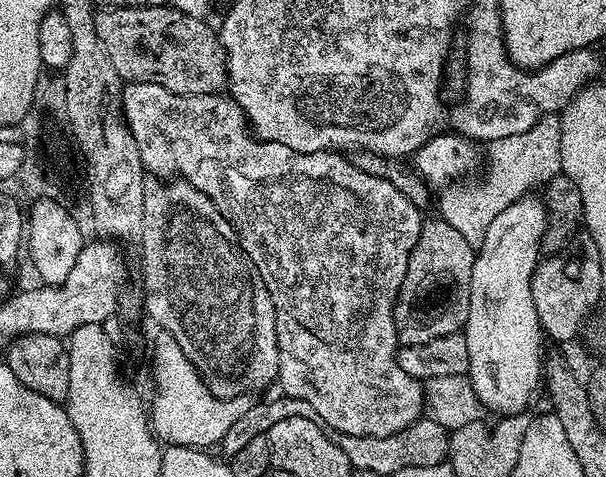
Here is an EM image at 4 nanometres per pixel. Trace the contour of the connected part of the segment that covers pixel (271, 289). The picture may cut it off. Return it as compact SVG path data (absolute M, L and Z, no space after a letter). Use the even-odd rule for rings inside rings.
M130 81L122 88L119 98L119 113L125 124L129 126L131 135L135 139L142 165L150 174L163 172L165 161L170 161L173 164L175 172L183 172L185 169L185 153L189 153L194 167L201 172L202 179L209 181L209 185L207 184L208 192L216 195L218 198L220 198L219 196L222 197L220 204L223 206L224 216L229 224L232 225L236 240L241 242L243 251L253 260L253 266L257 268L257 273L263 275L263 283L267 287L267 291L271 295L271 303L275 307L277 342L279 343L277 381L279 386L281 385L280 392L284 396L299 399L302 406L309 408L310 405L314 409L312 412L334 434L346 433L346 438L349 439L395 435L399 431L403 431L403 427L409 427L411 423L419 420L427 409L425 390L422 382L418 381L416 377L407 375L407 371L403 371L403 367L399 367L397 362L399 342L397 340L397 332L395 331L393 308L397 302L403 279L407 275L407 263L411 259L411 251L421 234L421 226L423 224L422 210L411 199L397 190L395 186L392 186L387 179L375 178L374 175L359 171L358 167L352 165L350 158L342 155L340 152L300 153L286 145L258 139L247 128L245 112L228 95L204 93L203 95L191 95L188 97L187 95L179 95L178 93L167 91L167 87L159 87L155 83ZM214 141L217 143L215 151L209 147Z

